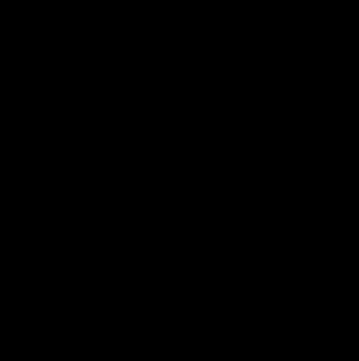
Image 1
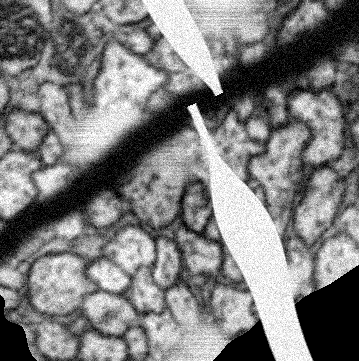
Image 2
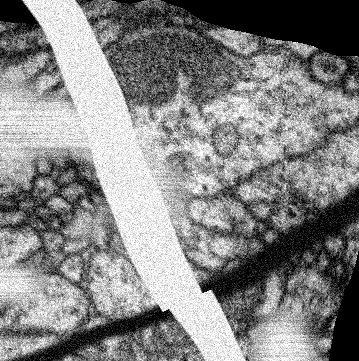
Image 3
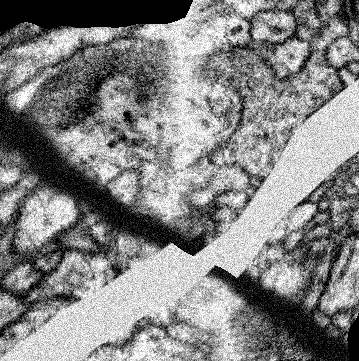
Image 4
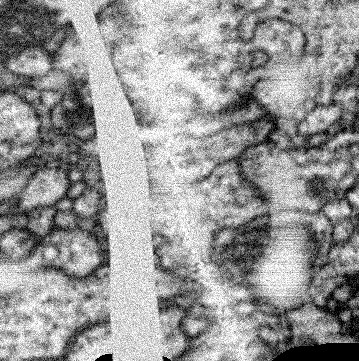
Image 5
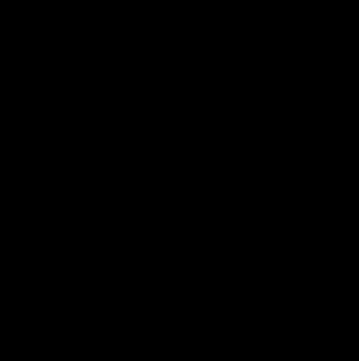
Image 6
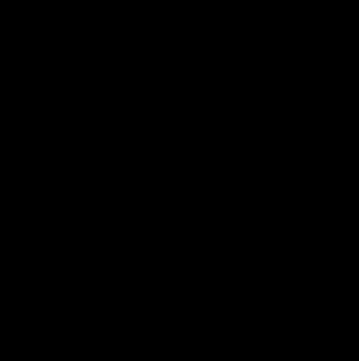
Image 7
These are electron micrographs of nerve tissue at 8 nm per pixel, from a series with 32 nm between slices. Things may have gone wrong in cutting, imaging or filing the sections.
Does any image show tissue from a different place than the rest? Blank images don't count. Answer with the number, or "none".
2

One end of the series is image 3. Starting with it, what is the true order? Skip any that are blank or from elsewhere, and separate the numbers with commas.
3, 4, 5

